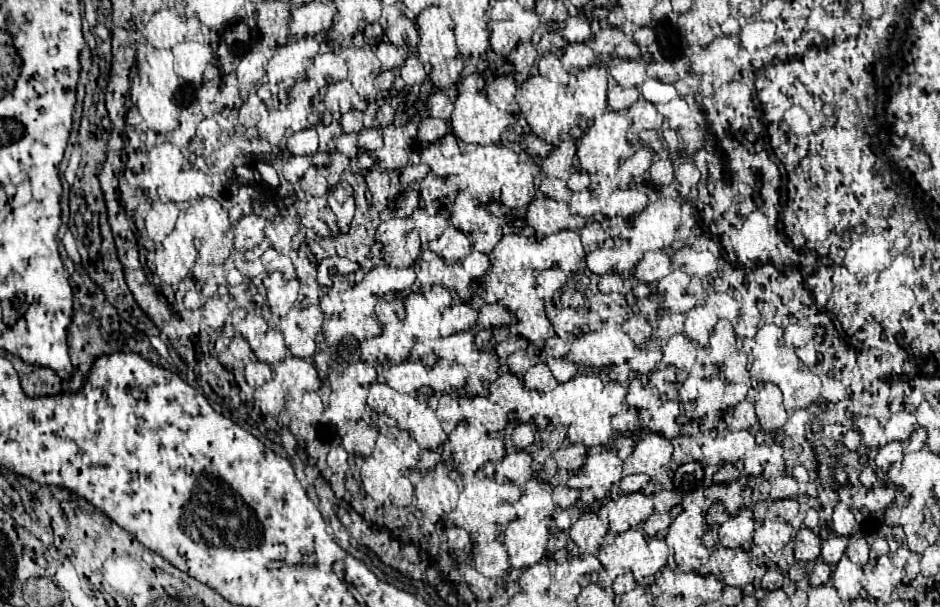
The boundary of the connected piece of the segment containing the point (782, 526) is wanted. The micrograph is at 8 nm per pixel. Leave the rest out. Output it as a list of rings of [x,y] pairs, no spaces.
[[[764,521],[755,527],[751,557],[761,559],[770,552],[776,552],[785,546],[794,536],[793,529],[787,523]]]

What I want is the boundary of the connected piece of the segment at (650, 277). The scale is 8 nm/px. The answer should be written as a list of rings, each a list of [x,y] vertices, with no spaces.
[[[656,250],[644,254],[642,260],[636,266],[635,277],[640,282],[654,286],[666,276],[661,276],[659,268],[664,265],[671,265],[671,257],[676,250],[666,253],[664,250]]]

